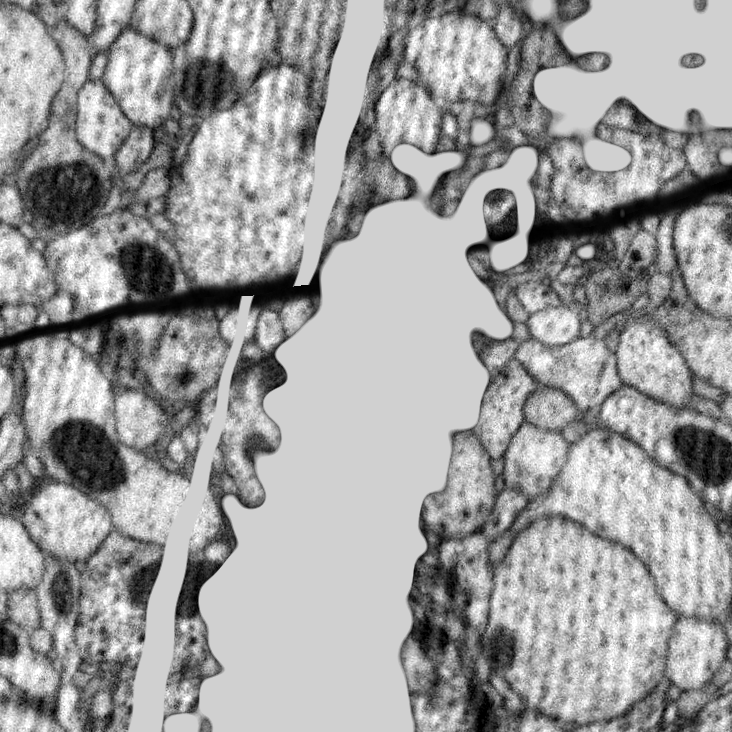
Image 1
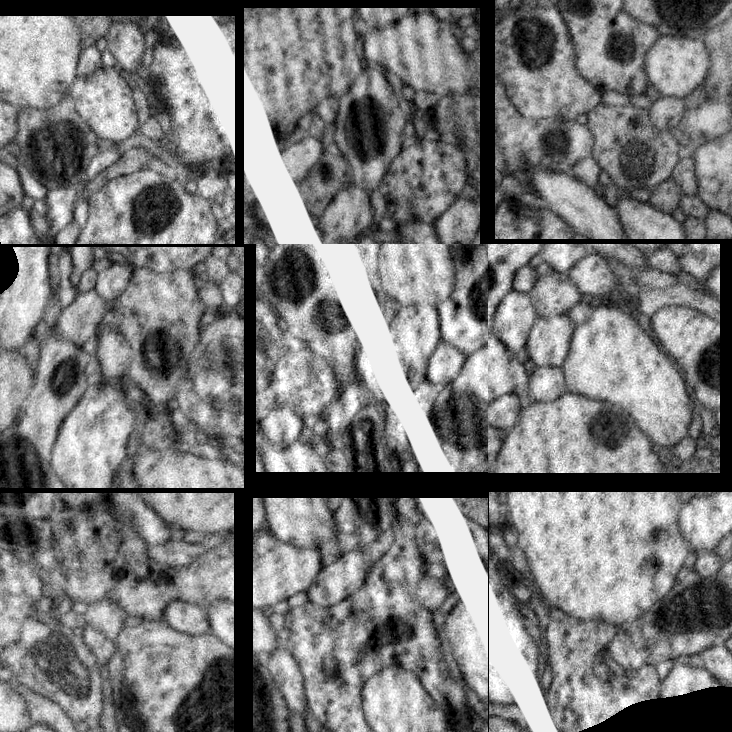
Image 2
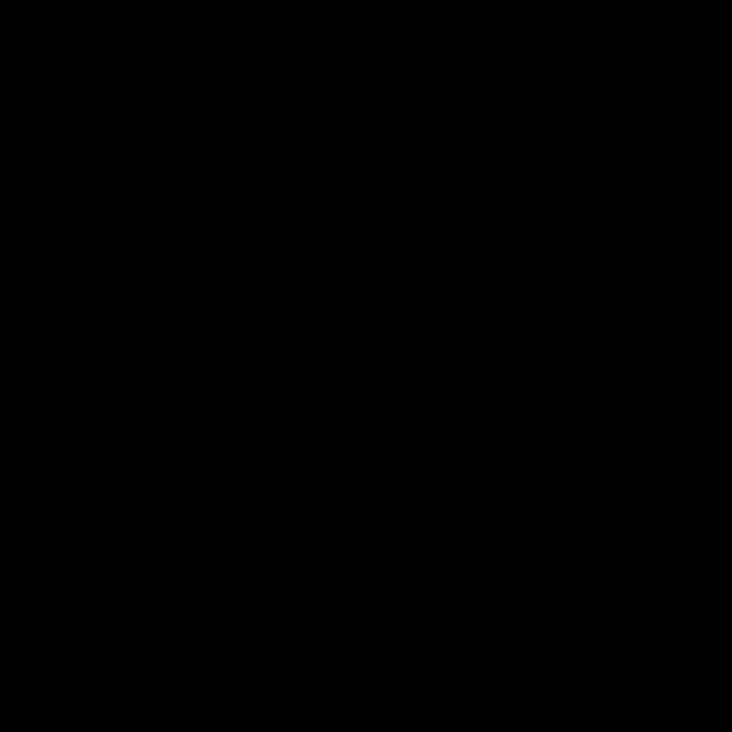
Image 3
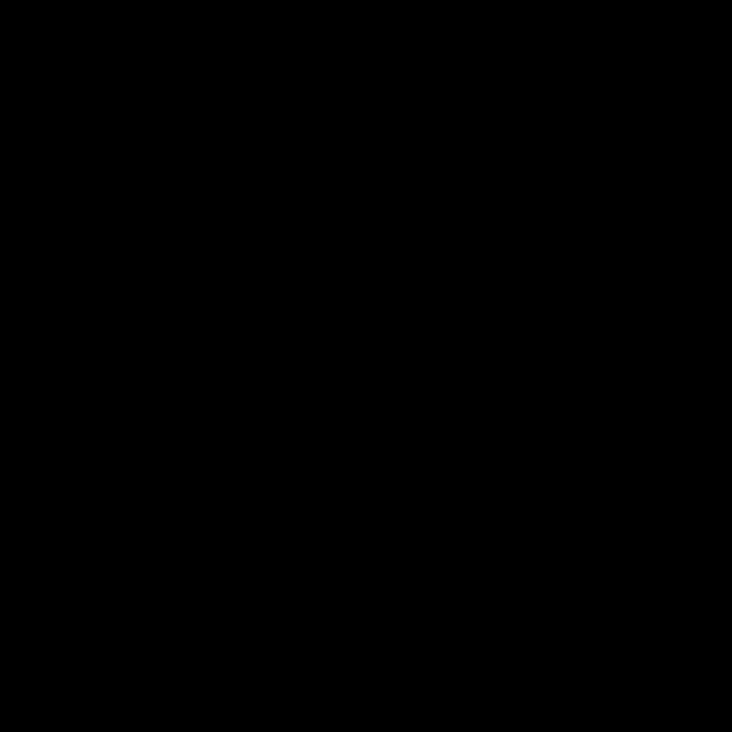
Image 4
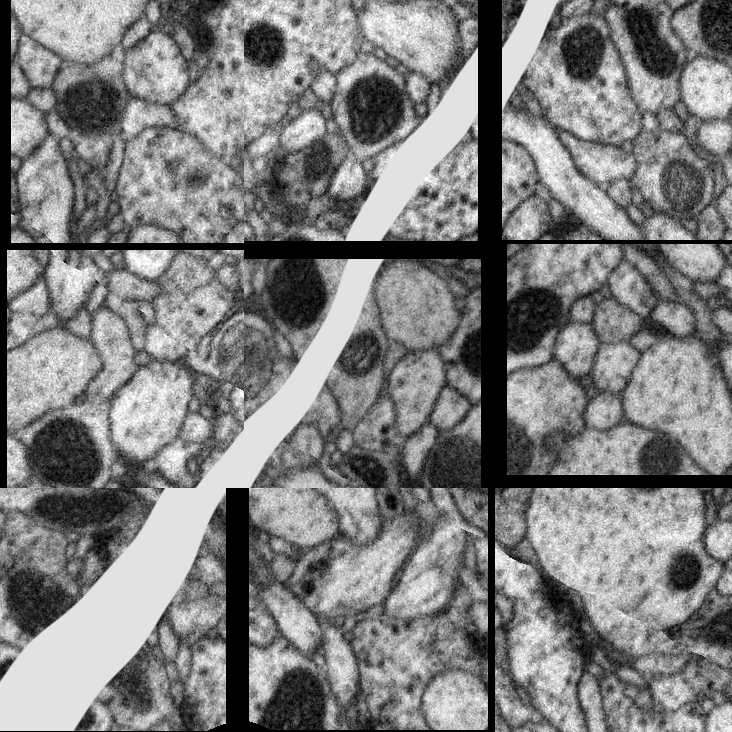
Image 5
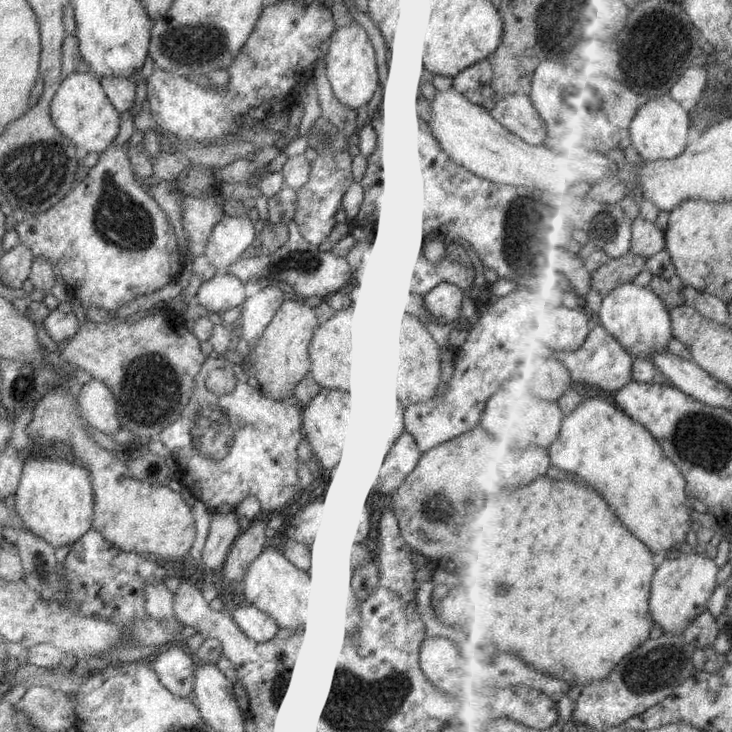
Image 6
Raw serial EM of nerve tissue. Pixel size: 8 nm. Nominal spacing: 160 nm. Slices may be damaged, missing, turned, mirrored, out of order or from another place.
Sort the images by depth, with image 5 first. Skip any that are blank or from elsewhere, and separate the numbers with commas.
5, 2, 6, 1

